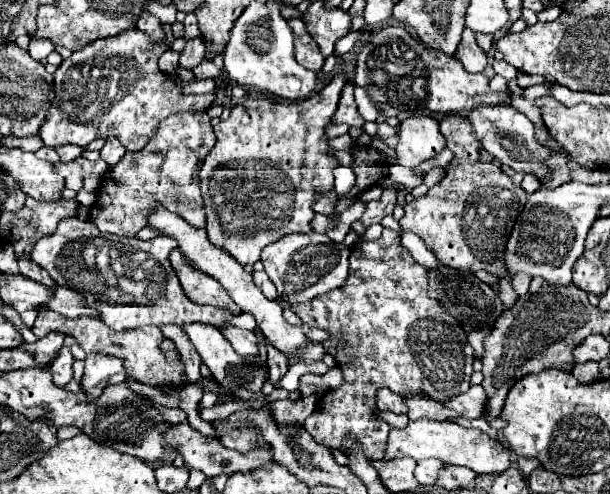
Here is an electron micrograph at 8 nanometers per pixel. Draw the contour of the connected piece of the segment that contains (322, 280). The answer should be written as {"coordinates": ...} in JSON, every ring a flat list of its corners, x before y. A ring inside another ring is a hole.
{"coordinates":[[288,234,274,244,268,244,262,252,262,264,268,278,278,288,278,296,284,302,296,304,312,300,324,292,340,288,350,272,350,248,332,242,326,234]]}

